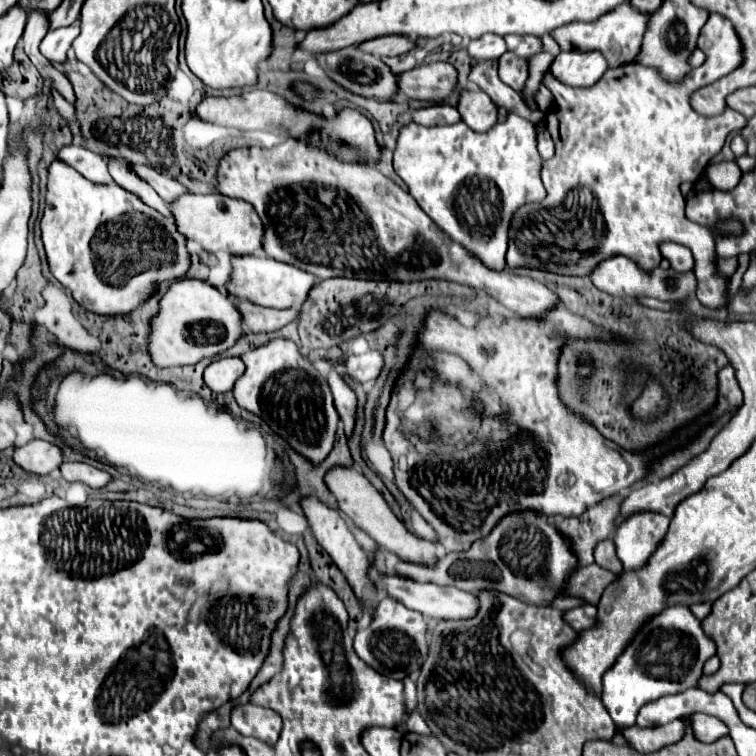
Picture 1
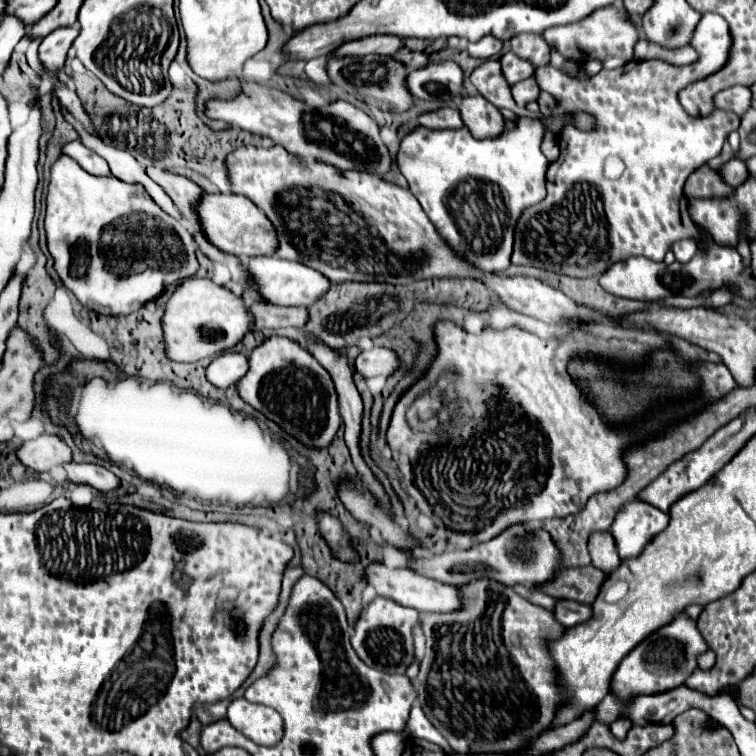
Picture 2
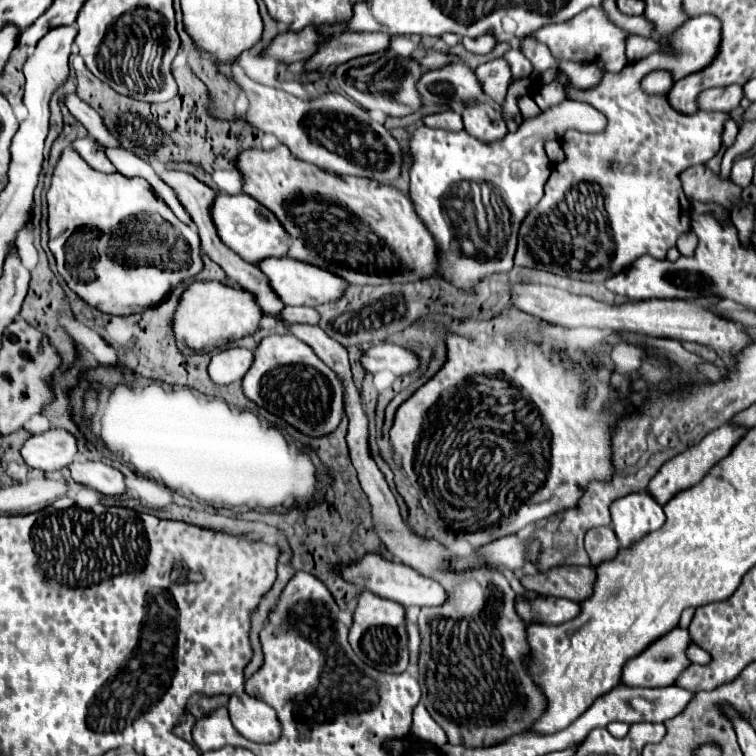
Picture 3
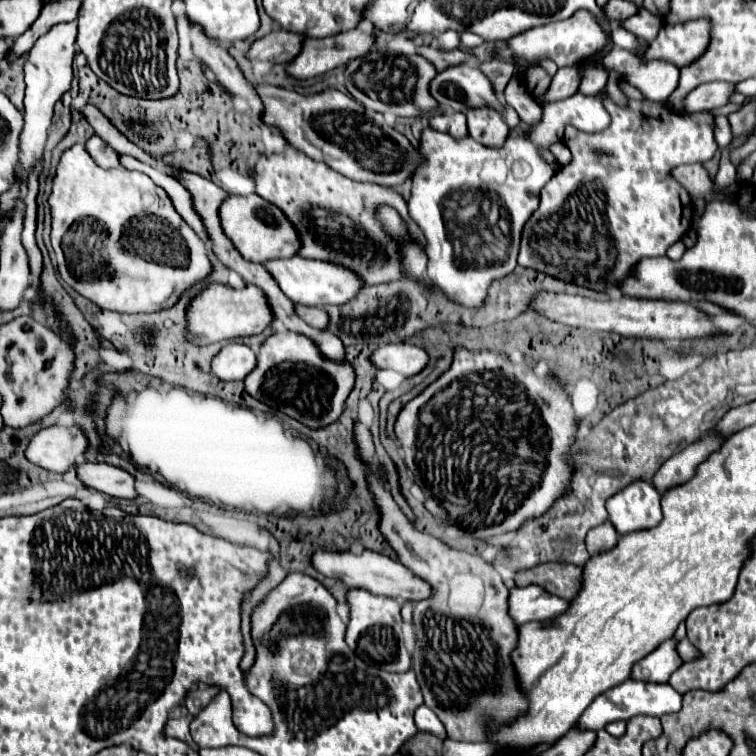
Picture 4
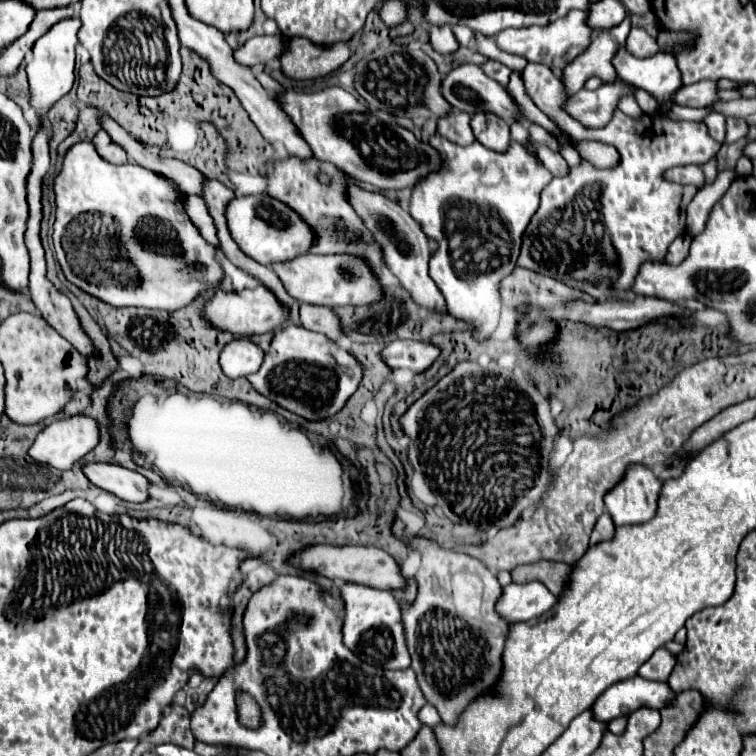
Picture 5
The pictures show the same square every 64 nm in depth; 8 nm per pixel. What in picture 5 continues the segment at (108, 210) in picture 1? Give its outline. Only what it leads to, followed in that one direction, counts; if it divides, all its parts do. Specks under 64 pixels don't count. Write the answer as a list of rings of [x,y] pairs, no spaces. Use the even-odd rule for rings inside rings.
[[[80,142],[74,144],[64,156],[62,170],[54,178],[54,196],[56,222],[52,240],[56,260],[66,280],[86,294],[112,304],[114,308],[134,306],[148,310],[176,310],[190,304],[200,292],[216,288],[224,276],[222,266],[214,260],[214,248],[204,242],[188,216],[184,216],[184,208],[178,202],[178,192],[172,180],[164,180],[152,170],[136,164],[104,164],[104,160],[96,156],[92,142]],[[80,216],[104,216],[104,220],[112,220],[112,232],[116,232],[116,236],[112,236],[112,252],[116,252],[116,260],[124,260],[124,264],[128,264],[128,280],[96,280],[96,276],[76,276],[76,268],[72,268],[68,252],[64,252],[64,228],[68,228],[72,220],[80,220]],[[132,240],[150,252],[158,252],[158,258],[174,256],[174,264],[134,262]],[[172,286],[176,292],[170,292]]]

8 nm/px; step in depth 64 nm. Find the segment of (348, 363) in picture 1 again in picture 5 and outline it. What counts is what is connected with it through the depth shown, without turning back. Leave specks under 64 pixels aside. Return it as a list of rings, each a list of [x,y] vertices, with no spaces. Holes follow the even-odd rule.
[[[394,340],[394,342],[386,344],[386,348],[380,352],[380,358],[392,370],[406,368],[412,372],[424,372],[438,358],[438,354],[440,354],[440,350],[426,342]],[[418,346],[424,346],[424,348],[418,350]]]

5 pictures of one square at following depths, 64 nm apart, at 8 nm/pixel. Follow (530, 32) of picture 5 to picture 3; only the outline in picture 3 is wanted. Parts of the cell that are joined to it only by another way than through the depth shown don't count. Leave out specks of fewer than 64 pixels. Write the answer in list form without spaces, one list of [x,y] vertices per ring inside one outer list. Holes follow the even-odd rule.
[[[588,8],[580,12],[580,16],[574,16],[572,20],[564,24],[548,24],[548,28],[540,28],[540,32],[532,34],[538,42],[544,42],[552,56],[558,60],[572,60],[572,62],[604,62],[604,70],[608,72],[620,72],[626,58],[626,40],[628,32],[618,28],[602,8]]]

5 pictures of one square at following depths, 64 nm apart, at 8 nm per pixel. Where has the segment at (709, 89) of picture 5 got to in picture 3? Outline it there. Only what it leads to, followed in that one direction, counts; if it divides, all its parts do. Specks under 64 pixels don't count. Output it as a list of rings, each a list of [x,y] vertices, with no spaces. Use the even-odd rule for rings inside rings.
[[[740,84],[724,86],[724,88],[710,88],[708,92],[700,94],[700,108],[702,110],[722,110],[732,112],[740,108],[740,102],[744,98],[744,88]]]

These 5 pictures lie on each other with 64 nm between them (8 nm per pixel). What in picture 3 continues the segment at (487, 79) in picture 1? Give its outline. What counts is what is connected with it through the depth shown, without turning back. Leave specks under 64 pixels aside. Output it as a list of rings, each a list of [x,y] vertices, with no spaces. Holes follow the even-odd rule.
[[[504,58],[480,64],[474,72],[476,72],[478,82],[484,88],[484,94],[490,96],[498,106],[502,106],[504,98],[506,98],[506,90],[512,82],[510,68],[508,68],[508,64],[504,64]]]

